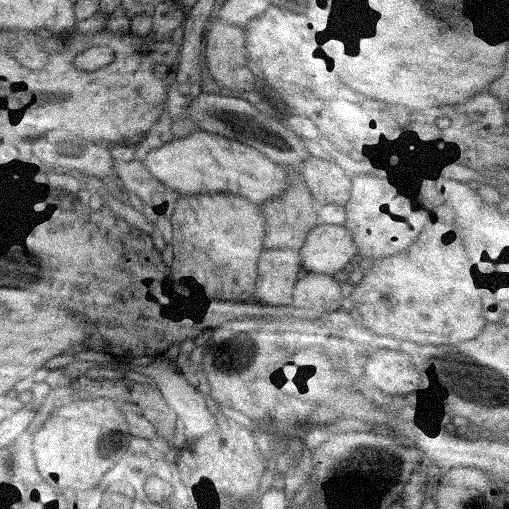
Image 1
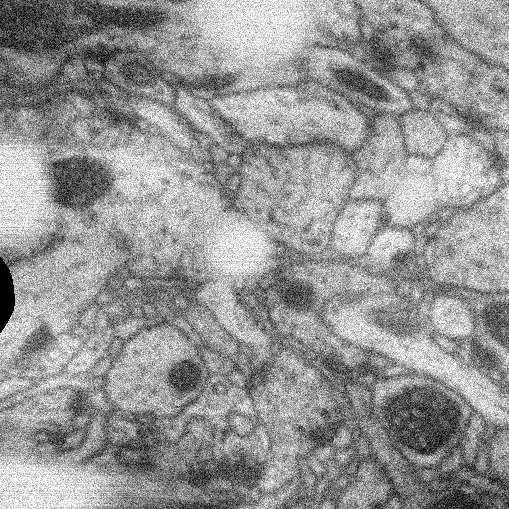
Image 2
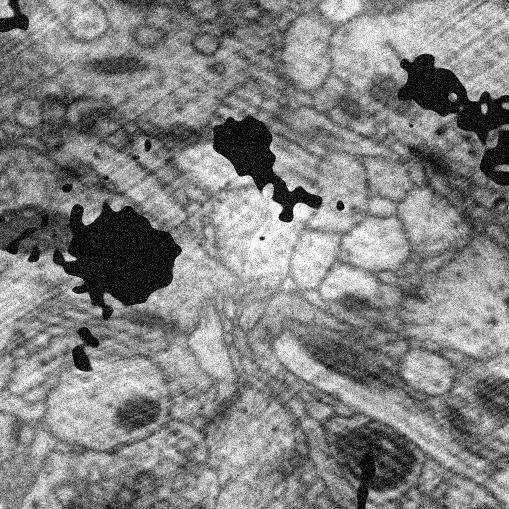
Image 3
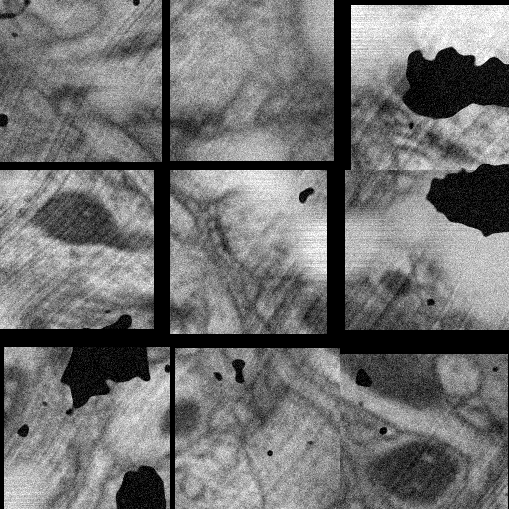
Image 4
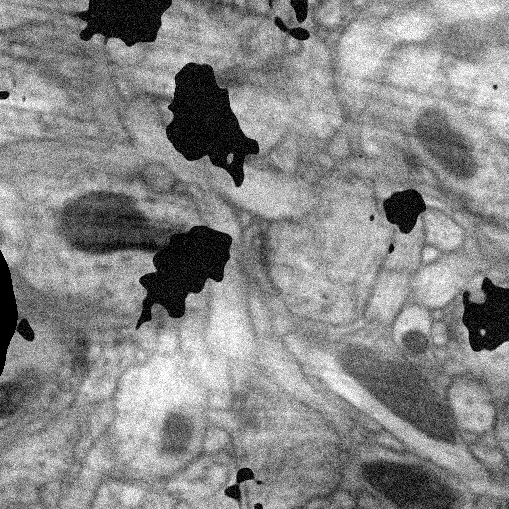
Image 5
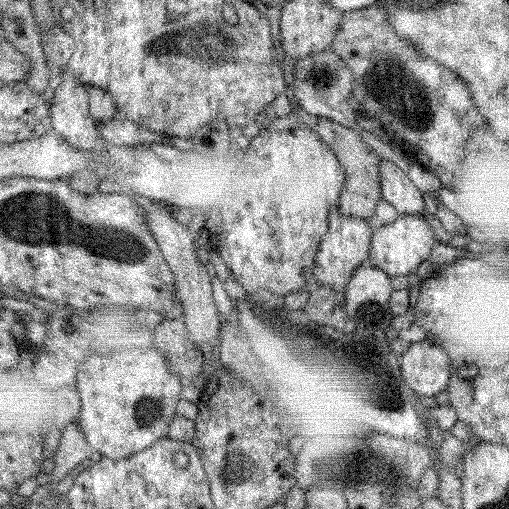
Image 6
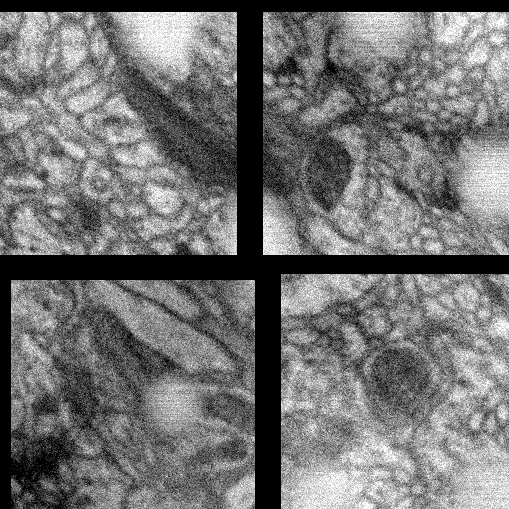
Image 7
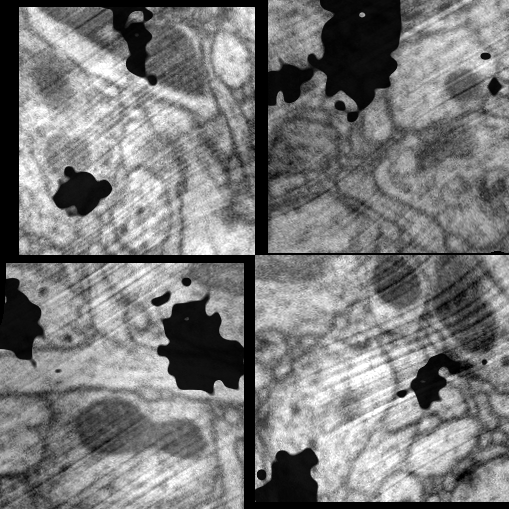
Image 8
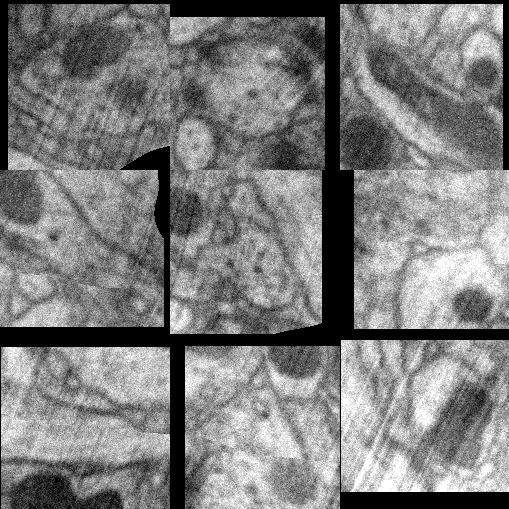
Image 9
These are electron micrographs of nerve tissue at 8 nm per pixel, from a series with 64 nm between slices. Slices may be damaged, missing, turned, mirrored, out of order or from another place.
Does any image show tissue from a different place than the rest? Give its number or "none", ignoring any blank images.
7

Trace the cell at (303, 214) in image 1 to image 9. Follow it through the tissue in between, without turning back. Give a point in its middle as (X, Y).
(326, 454)

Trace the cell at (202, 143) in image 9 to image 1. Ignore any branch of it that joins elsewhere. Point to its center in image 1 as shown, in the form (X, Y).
(391, 371)

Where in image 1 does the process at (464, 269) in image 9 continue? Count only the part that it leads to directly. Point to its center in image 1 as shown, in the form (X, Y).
(77, 444)

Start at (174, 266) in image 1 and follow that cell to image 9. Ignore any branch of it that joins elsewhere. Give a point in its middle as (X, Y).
(254, 499)

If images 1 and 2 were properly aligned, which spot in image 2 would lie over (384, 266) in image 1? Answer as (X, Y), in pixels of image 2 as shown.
(455, 220)

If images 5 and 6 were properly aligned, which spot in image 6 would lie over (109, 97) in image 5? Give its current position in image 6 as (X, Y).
(43, 96)

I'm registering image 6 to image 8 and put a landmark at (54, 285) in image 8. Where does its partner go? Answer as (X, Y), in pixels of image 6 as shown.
(11, 82)

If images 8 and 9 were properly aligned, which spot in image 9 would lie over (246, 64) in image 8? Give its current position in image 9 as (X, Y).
(209, 150)

